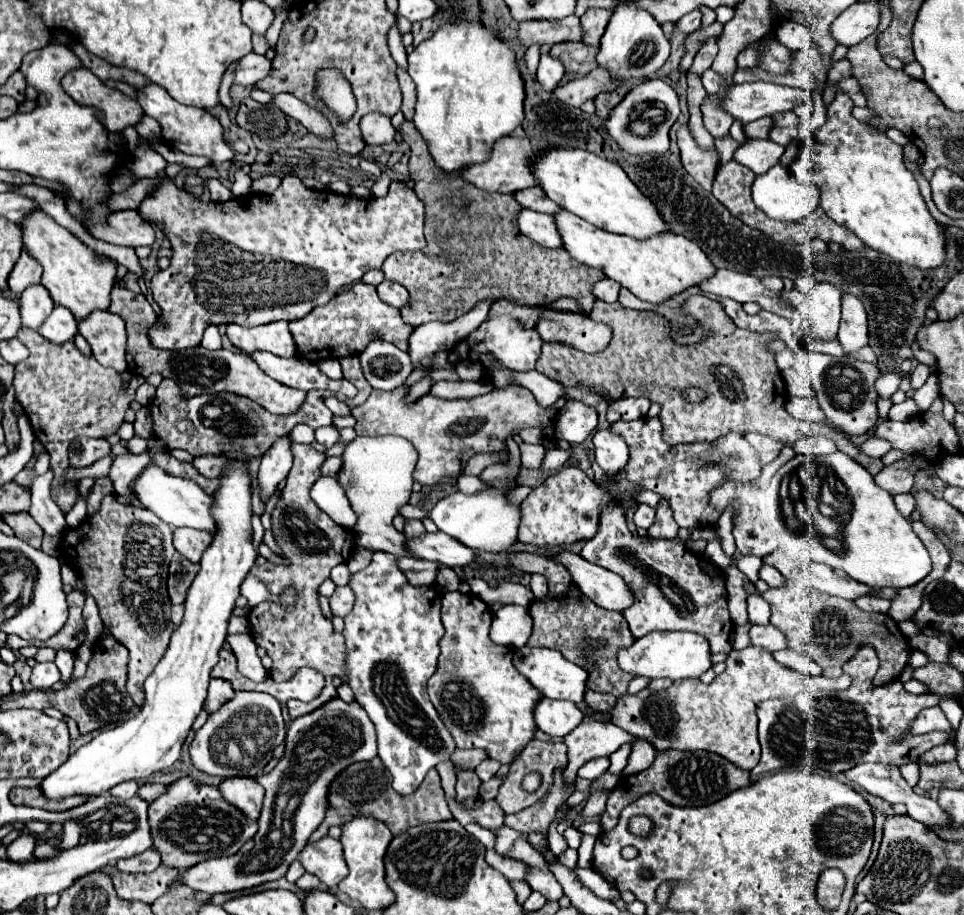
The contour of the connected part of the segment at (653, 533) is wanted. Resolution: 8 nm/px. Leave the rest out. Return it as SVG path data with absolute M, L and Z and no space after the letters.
M661 498L659 508L657 508L655 522L649 528L647 536L651 536L651 538L675 538L677 536L677 530L679 530L679 526L673 520L673 510L671 510L669 502L665 498Z

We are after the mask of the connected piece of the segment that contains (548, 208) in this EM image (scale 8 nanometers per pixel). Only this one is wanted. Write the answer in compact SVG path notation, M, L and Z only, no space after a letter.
M531 186L531 188L525 188L525 190L517 190L513 196L515 196L515 200L519 200L519 204L523 208L529 208L529 210L535 210L535 212L555 214L555 212L561 210L559 206L555 206L553 200L547 198L547 194L539 186Z

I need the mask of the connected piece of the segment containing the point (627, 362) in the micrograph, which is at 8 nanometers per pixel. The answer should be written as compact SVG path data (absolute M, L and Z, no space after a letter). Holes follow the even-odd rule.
M701 294L691 296L681 306L681 310L705 326L707 336L701 342L687 344L687 346L677 344L671 338L669 320L657 312L631 310L631 308L621 306L619 302L609 304L603 300L595 300L595 306L589 312L589 318L595 322L603 322L611 328L613 338L611 338L609 346L597 354L587 354L573 346L561 344L561 342L545 342L535 368L567 388L579 388L583 392L593 392L593 388L601 388L609 400L619 400L619 398L627 398L627 396L643 396L651 404L659 404L661 406L659 420L663 424L663 440L667 440L667 444L715 442L717 438L727 436L731 432L741 434L741 436L745 436L749 432L759 432L773 440L779 440L785 446L793 446L799 438L815 434L815 424L797 420L785 410L787 392L785 392L783 378L775 366L775 358L767 356L767 352L763 352L763 348L759 348L759 344L763 344L763 340L767 340L767 336L777 336L777 334L757 334L751 330L737 328L729 320L729 316L723 312L723 306L719 302L709 300L707 296L701 296ZM687 388L703 390L705 398L701 402L689 402L683 396L683 392Z

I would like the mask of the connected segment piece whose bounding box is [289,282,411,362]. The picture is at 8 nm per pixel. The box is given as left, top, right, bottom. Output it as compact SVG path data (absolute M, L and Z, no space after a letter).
M365 282L353 284L347 292L335 296L329 304L315 308L305 318L289 322L289 330L297 344L297 356L309 362L317 362L327 356L343 358L351 356L353 352L359 354L375 334L379 334L399 350L407 350L407 336L411 334L411 326L403 322L399 308L381 302L375 286Z

